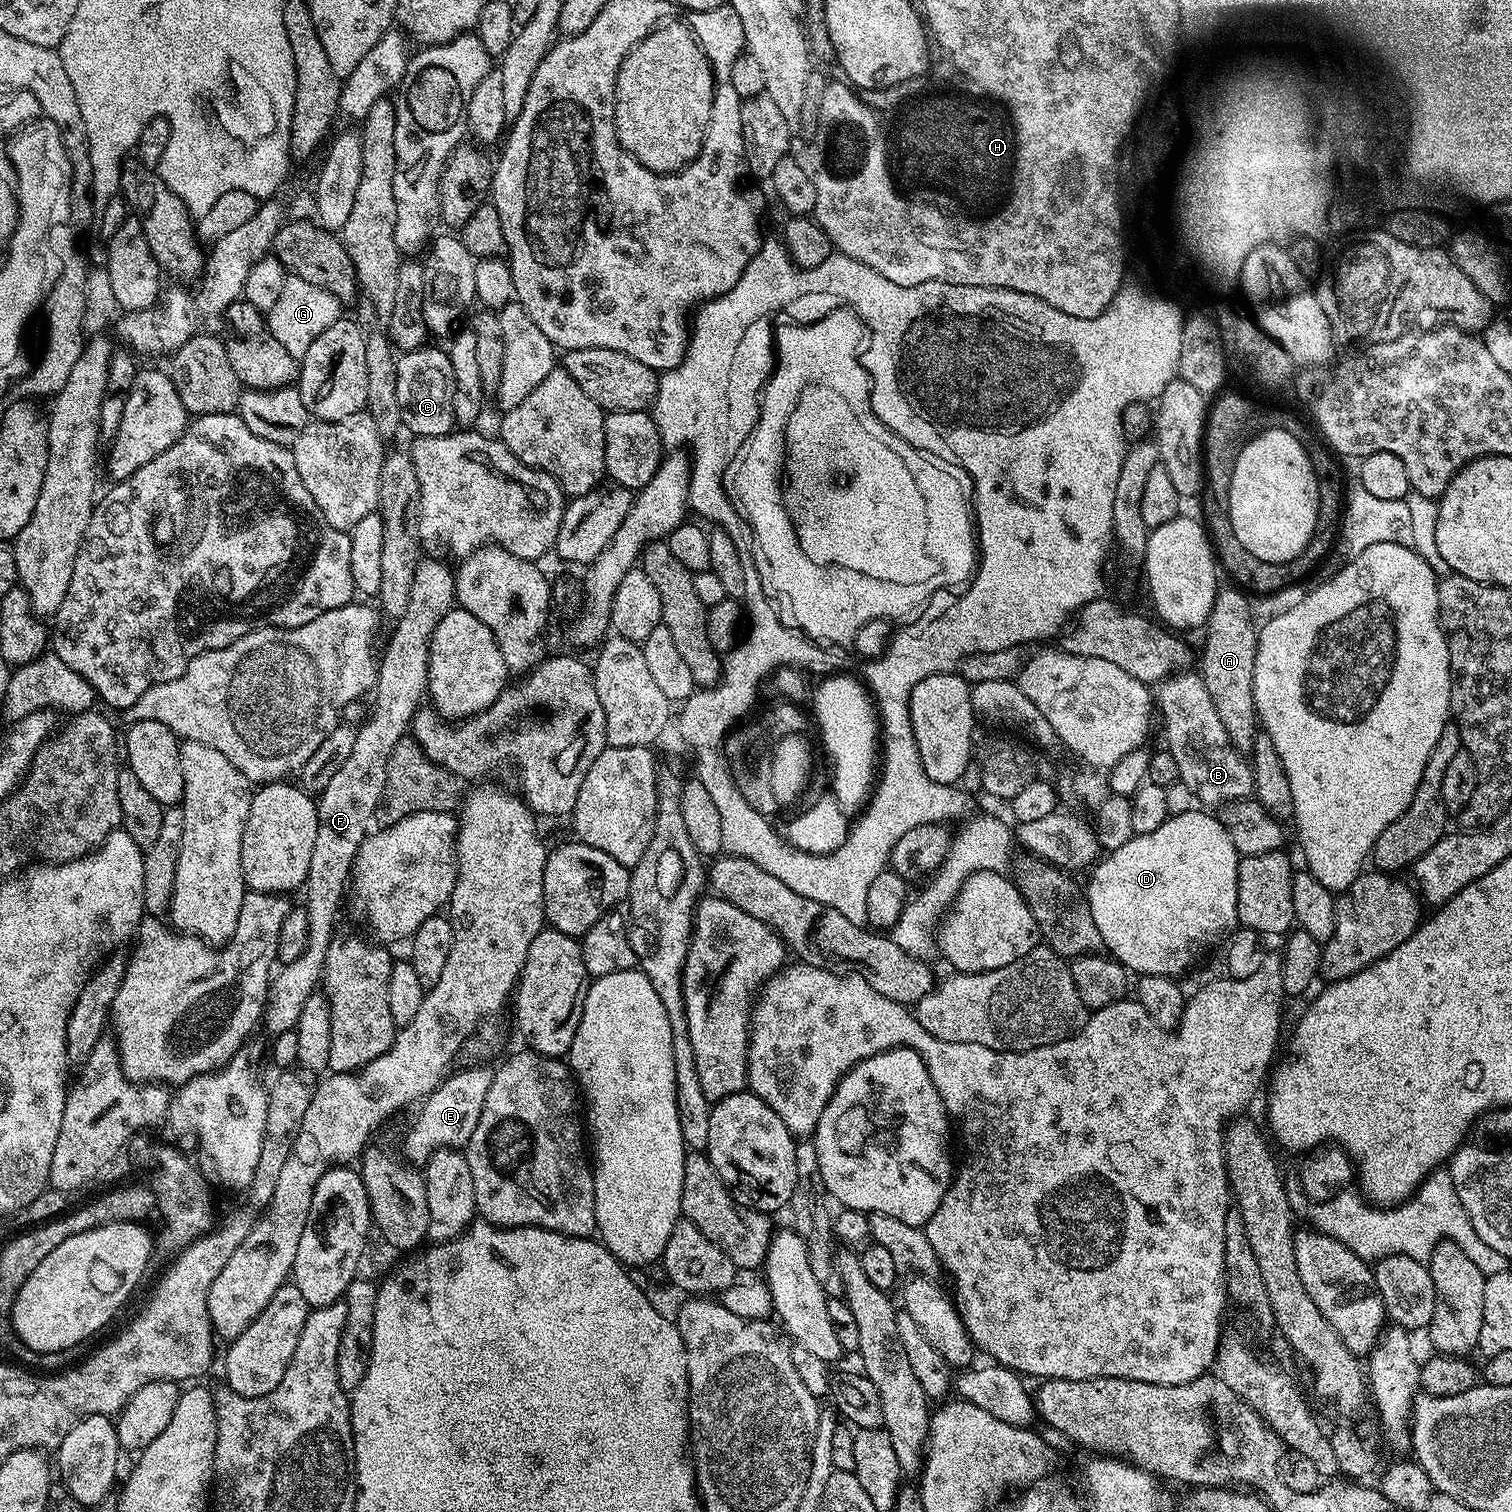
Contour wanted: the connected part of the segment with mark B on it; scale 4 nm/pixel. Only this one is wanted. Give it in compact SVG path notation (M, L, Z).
M1185 670L1161 680L1154 692L1154 702L1159 715L1160 712L1164 715L1164 740L1168 743L1165 744L1166 751L1174 754L1178 762L1179 783L1185 784L1201 805L1223 806L1231 800L1246 800L1253 795L1251 763L1245 753L1239 752L1230 742L1230 736L1222 726L1222 718L1218 718L1218 710L1214 710L1214 698L1210 698L1210 690L1206 690L1206 682L1201 676L1195 671Z

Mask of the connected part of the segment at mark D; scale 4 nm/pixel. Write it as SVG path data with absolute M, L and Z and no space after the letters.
M1193 810L1169 816L1158 830L1150 830L1150 834L1141 836L1133 834L1126 846L1118 846L1118 850L1107 853L1091 869L1092 877L1088 880L1088 888L1086 884L1086 895L1094 926L1098 926L1098 934L1102 934L1102 945L1113 960L1137 977L1183 977L1183 972L1219 936L1227 937L1237 927L1241 855L1236 851L1234 842L1230 842L1224 823L1208 812L1211 811Z

